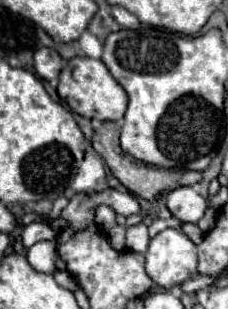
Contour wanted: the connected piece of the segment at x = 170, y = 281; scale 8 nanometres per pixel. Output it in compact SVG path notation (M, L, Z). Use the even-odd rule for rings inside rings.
M177 229L157 233L145 255L147 275L155 285L171 289L197 275L197 247Z

